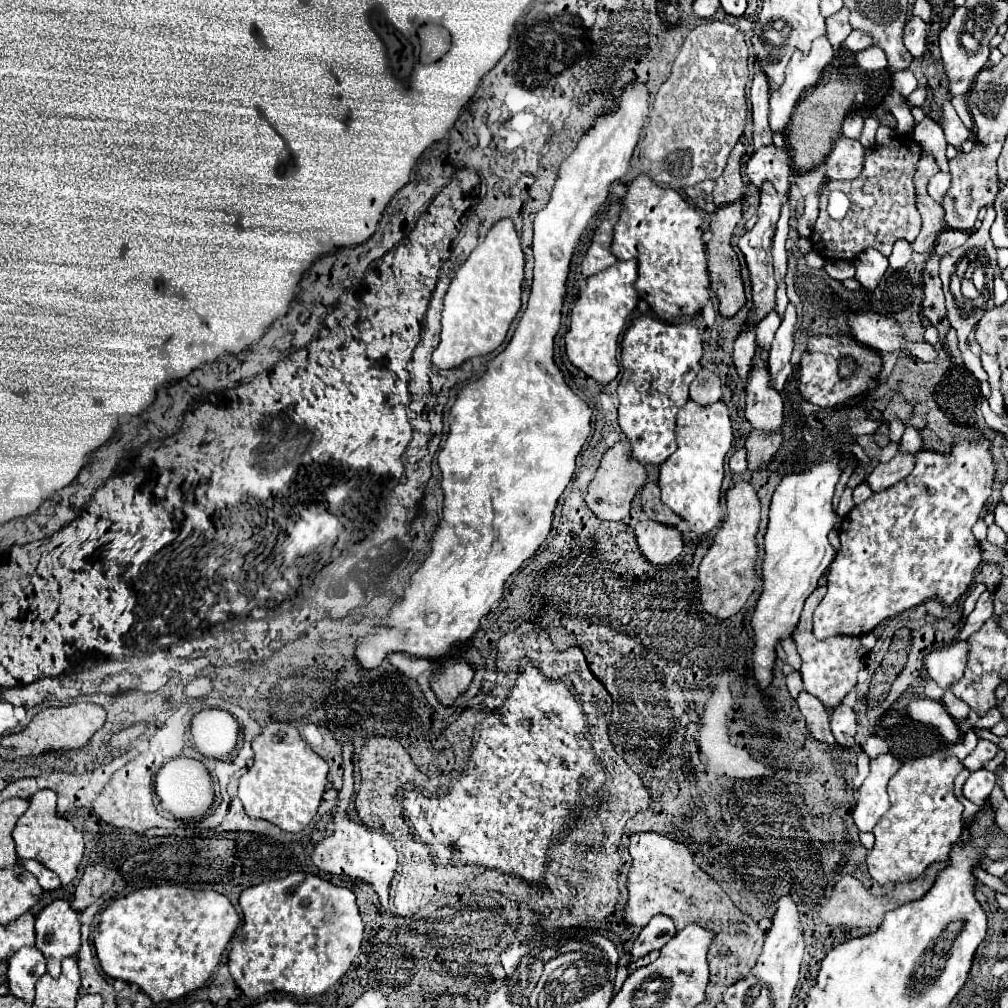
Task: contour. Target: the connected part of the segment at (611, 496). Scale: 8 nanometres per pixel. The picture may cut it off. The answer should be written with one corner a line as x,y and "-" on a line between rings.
617,442
615,446
611,446
603,458
601,458
601,466
593,478
593,482
589,484
589,492
587,492
587,506
595,512
597,518
601,520
623,520
625,516
629,516
629,508
631,508
631,500
637,494
637,490
645,484
645,468
641,462
637,462
631,456
631,446
629,442

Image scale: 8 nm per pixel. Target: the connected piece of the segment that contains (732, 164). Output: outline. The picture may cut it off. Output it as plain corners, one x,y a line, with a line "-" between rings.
739,142
729,156
723,176
717,178
717,186
713,190
713,200
717,206
725,206
725,204
743,200
743,196
745,196
745,182
741,176
743,154
745,154
745,146

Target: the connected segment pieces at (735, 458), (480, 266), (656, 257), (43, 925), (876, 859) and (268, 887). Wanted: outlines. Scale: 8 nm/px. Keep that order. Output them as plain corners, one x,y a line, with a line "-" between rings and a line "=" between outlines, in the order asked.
741,448
741,450
737,450
733,456
731,456
731,460
729,460
729,468
731,468
731,472
735,472
735,474
743,474
745,470
747,470
747,454
745,454
747,450
745,448
=
501,218
489,230
485,242
477,246
463,266
455,272
443,298
441,342
433,352
433,364
439,368
455,368
471,356
493,352
507,336
507,330
521,308
525,254
521,236
511,218
=
641,174
627,184
611,252
617,260
637,258
639,276
635,288
661,320
677,322
695,318
711,300
703,220
699,212
687,204
677,190
655,184
647,174
=
53,900
35,916
37,948
47,958
47,972
53,978
61,974
63,958
77,956
81,946
79,914
67,900
=
939,750
931,756
905,762
899,772
889,780
887,792
891,800
891,810
873,828
875,846
867,854
867,868
873,880
877,880
879,884
907,882
921,876
929,864
949,860
949,850
955,842
959,842
963,832
963,804
953,792
953,780
959,772
961,762
955,756
945,756
945,750
=
289,874
283,880
269,880
241,892
239,906
245,924
231,940
229,972
247,998
261,998
267,992
283,990
297,998
313,998
327,992
353,964
363,940
363,920
349,888
335,886
315,874

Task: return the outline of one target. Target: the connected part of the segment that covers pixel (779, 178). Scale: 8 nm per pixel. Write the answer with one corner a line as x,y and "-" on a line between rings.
775,144
759,148
747,162
747,176
757,188
761,188
763,180
771,180
779,194
787,194
791,186
791,166
787,148
777,148

